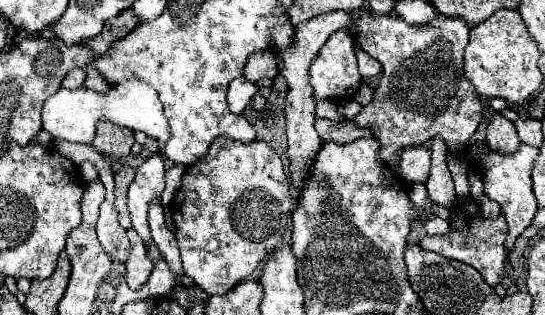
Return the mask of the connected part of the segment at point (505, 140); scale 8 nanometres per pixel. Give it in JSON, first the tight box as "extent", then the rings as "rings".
{"extent":[487,114,519,154],"rings":[[[495,114],[487,126],[487,144],[497,154],[511,154],[519,148],[519,136],[513,122],[505,120],[501,114]]]}

